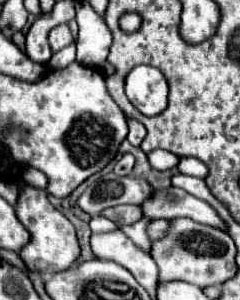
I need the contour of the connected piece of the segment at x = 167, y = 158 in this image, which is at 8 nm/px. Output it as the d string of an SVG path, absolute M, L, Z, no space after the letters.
M155 149L155 151L151 151L147 157L149 157L149 163L151 163L151 167L153 167L153 169L157 169L157 171L173 169L173 167L177 167L177 163L179 163L177 155L173 155L173 153L167 153L165 149Z

